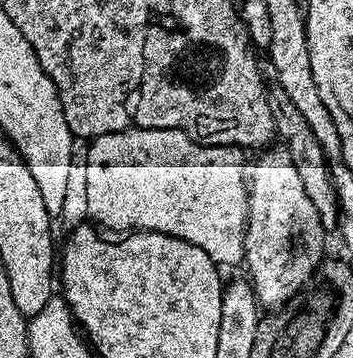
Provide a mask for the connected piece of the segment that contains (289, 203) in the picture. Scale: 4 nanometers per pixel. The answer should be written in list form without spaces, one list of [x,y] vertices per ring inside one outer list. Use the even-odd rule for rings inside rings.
[[[270,147],[261,154],[262,158],[255,163],[254,166],[249,166],[248,169],[248,192],[246,195],[246,238],[244,239],[244,251],[246,256],[244,258],[245,268],[250,268],[250,274],[248,274],[249,280],[254,286],[254,293],[258,296],[259,306],[266,311],[277,311],[291,297],[300,292],[300,290],[306,288],[308,282],[313,278],[314,272],[318,270],[319,265],[322,264],[324,258],[327,256],[326,253],[326,233],[328,233],[327,226],[323,225],[320,215],[316,211],[316,207],[312,204],[312,199],[308,199],[308,191],[304,191],[304,183],[300,180],[300,175],[296,172],[296,167],[292,163],[292,159],[288,155],[288,151],[285,147]]]

